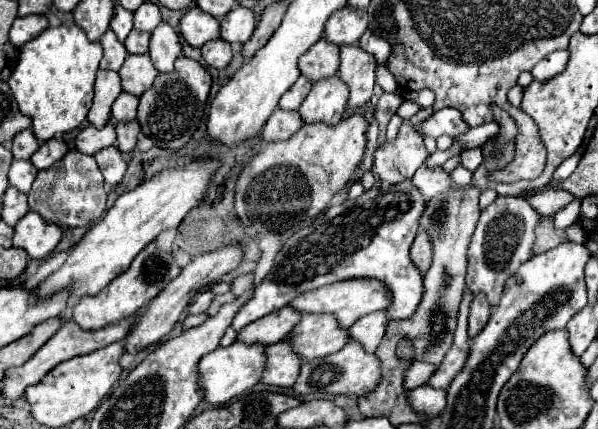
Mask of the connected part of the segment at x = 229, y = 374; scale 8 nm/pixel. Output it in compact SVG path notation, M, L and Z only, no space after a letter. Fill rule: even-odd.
M234 342L228 348L216 348L200 360L200 384L204 388L204 400L210 404L224 404L254 384L260 382L260 376L266 368L266 346L264 344L246 344Z

